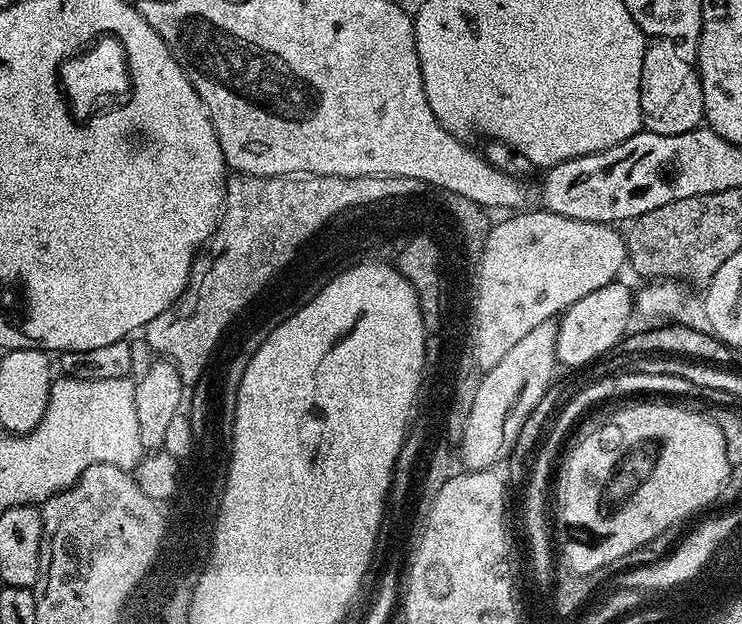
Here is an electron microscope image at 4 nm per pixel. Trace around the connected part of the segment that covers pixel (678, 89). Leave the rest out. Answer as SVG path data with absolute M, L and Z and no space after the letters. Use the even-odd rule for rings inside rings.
M654 38L644 49L642 82L640 83L639 105L642 106L643 127L654 134L677 136L699 127L704 120L704 95L702 94L699 71L695 65L681 58L677 45L668 39Z

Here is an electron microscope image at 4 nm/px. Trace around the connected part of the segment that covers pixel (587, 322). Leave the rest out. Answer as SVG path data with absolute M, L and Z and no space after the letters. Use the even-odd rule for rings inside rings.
M613 282L586 294L564 311L558 322L556 358L568 368L580 368L603 352L611 353L621 337L629 331L628 319L634 316L634 292L621 282Z

